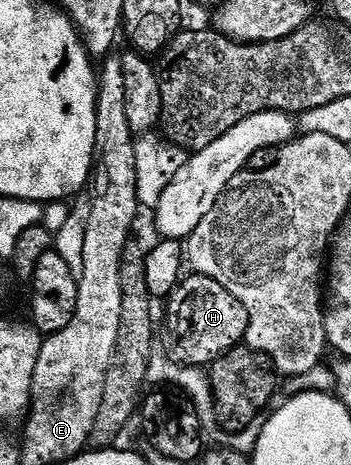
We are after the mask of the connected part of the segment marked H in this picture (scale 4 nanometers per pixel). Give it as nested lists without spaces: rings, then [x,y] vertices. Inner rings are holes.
[[[192,273],[184,277],[166,302],[167,334],[171,337],[171,354],[175,357],[172,359],[184,366],[210,367],[222,354],[246,339],[247,329],[253,320],[237,296],[204,274]]]

